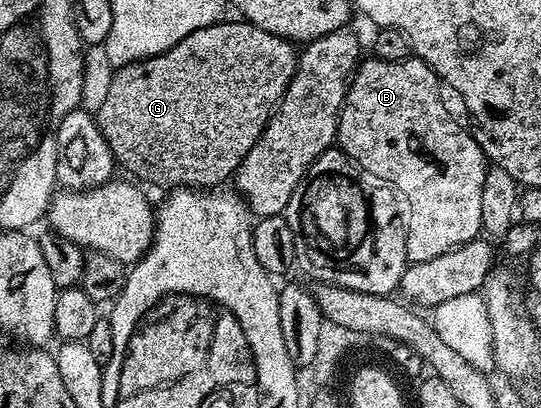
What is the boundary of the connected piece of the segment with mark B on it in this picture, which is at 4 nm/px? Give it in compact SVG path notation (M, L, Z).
M375 55L361 60L356 66L355 73L352 74L352 80L348 82L348 93L344 97L344 108L340 110L340 122L336 128L336 141L339 148L343 149L345 155L351 161L355 161L369 178L375 179L381 183L387 183L403 200L406 202L406 255L409 262L415 263L430 259L437 259L443 253L449 252L451 249L458 248L460 245L466 244L470 240L474 240L481 236L480 228L482 227L482 179L486 179L486 171L490 167L489 162L484 156L484 146L479 140L477 142L458 122L452 118L452 113L448 110L448 105L444 102L444 97L440 94L442 90L442 82L436 76L429 65L425 61L421 61L419 57L413 55L402 59L401 61L387 61Z

